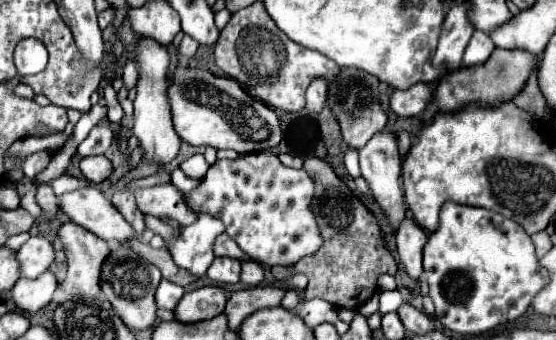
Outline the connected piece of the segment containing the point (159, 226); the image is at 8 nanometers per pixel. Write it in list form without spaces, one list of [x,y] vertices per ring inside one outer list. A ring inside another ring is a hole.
[[[199,213],[193,225],[179,229],[173,229],[171,223],[163,223],[161,219],[149,215],[145,221],[153,233],[165,239],[177,265],[189,269],[197,277],[203,277],[209,269],[211,261],[215,259],[213,243],[221,233],[225,233],[225,225],[211,213]]]

